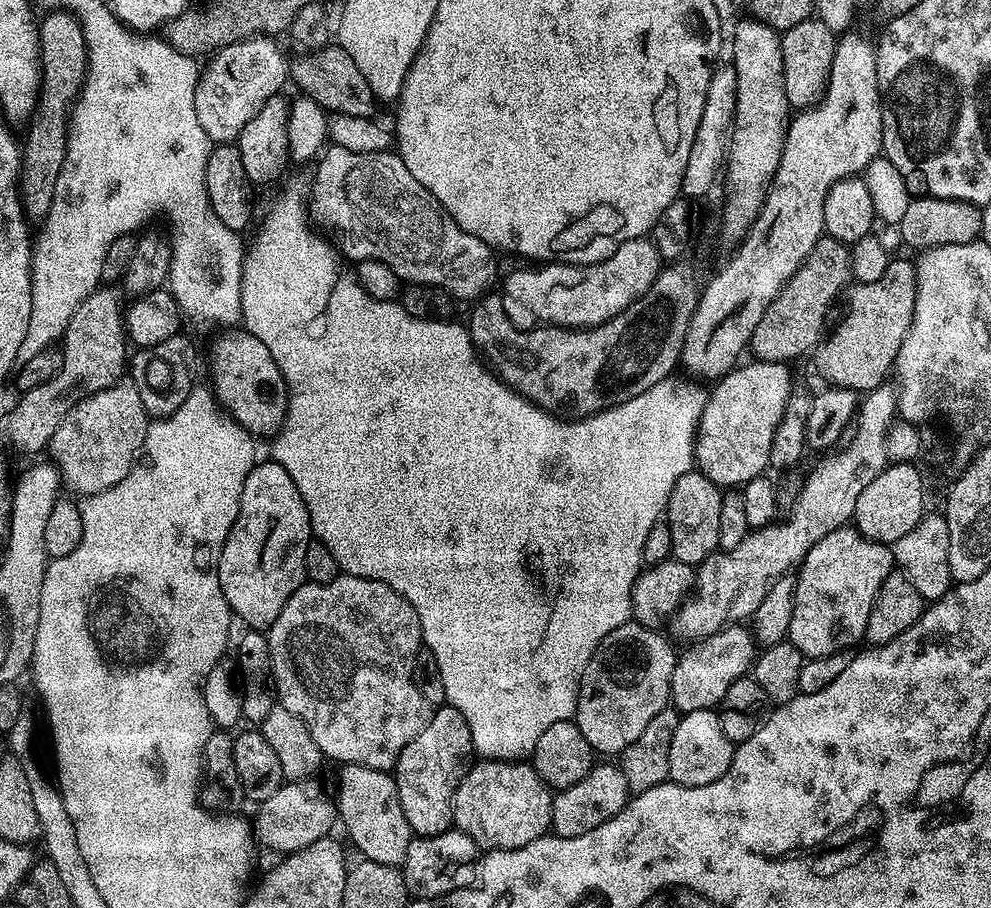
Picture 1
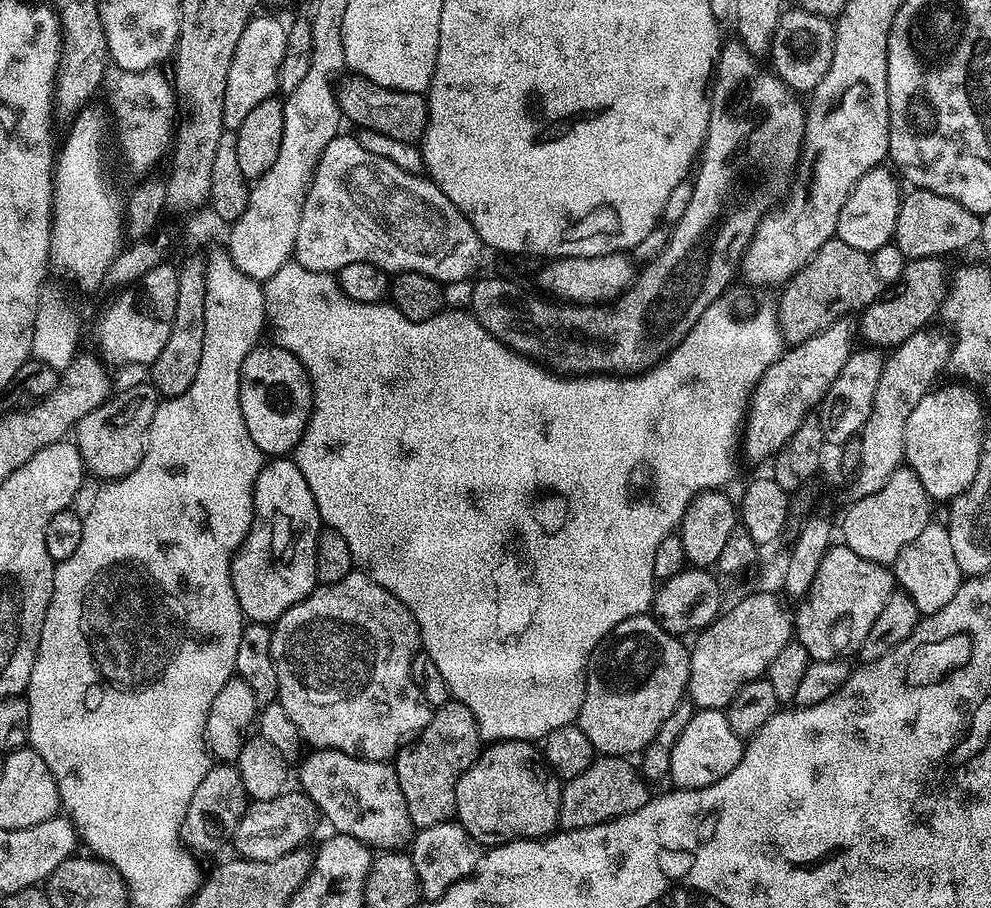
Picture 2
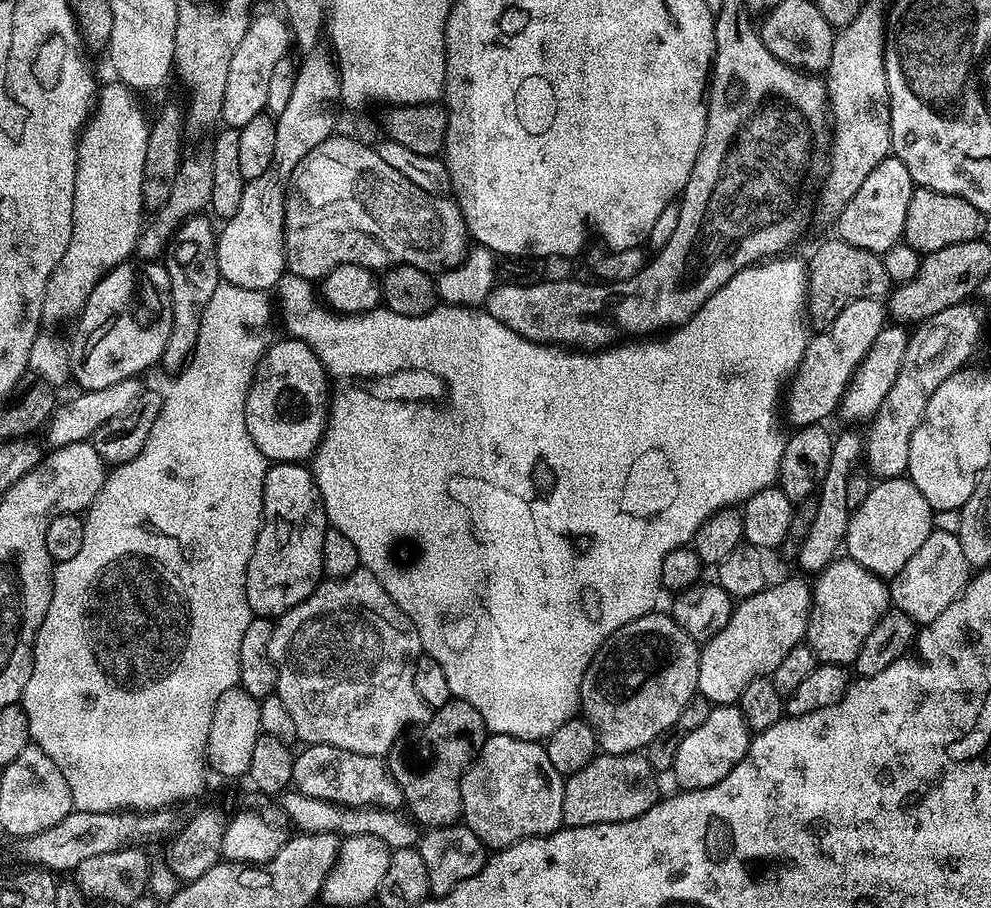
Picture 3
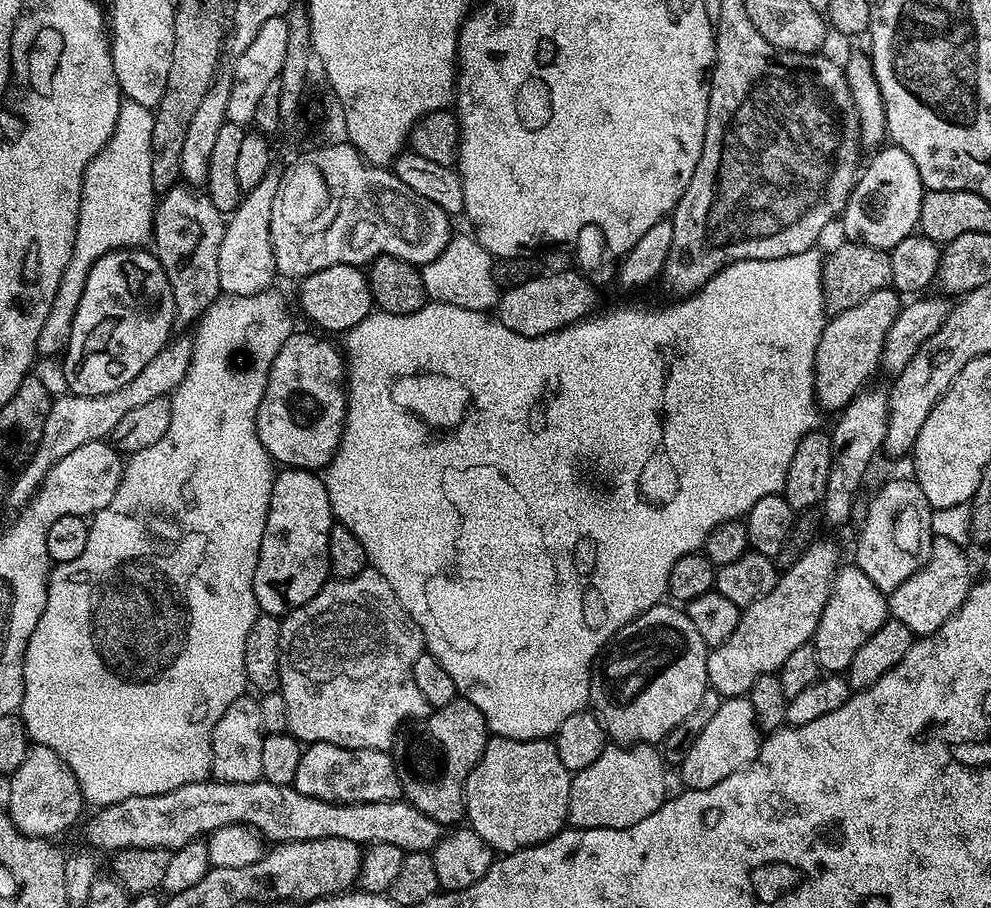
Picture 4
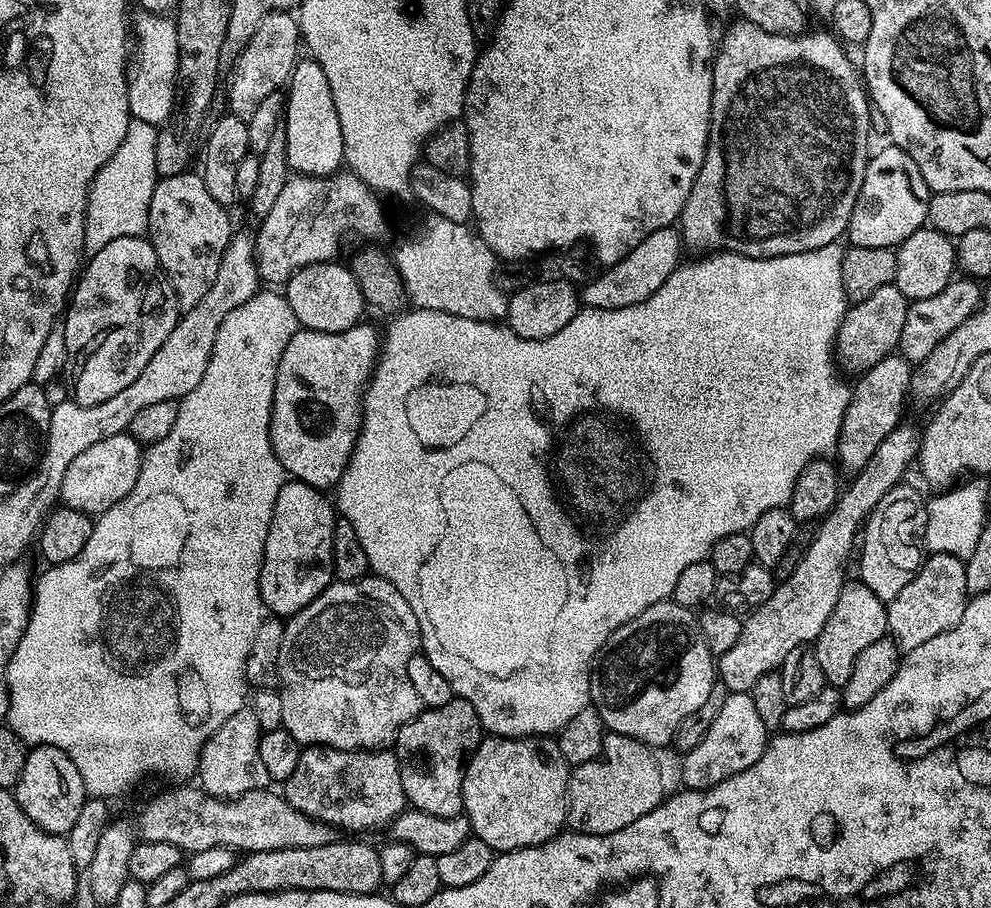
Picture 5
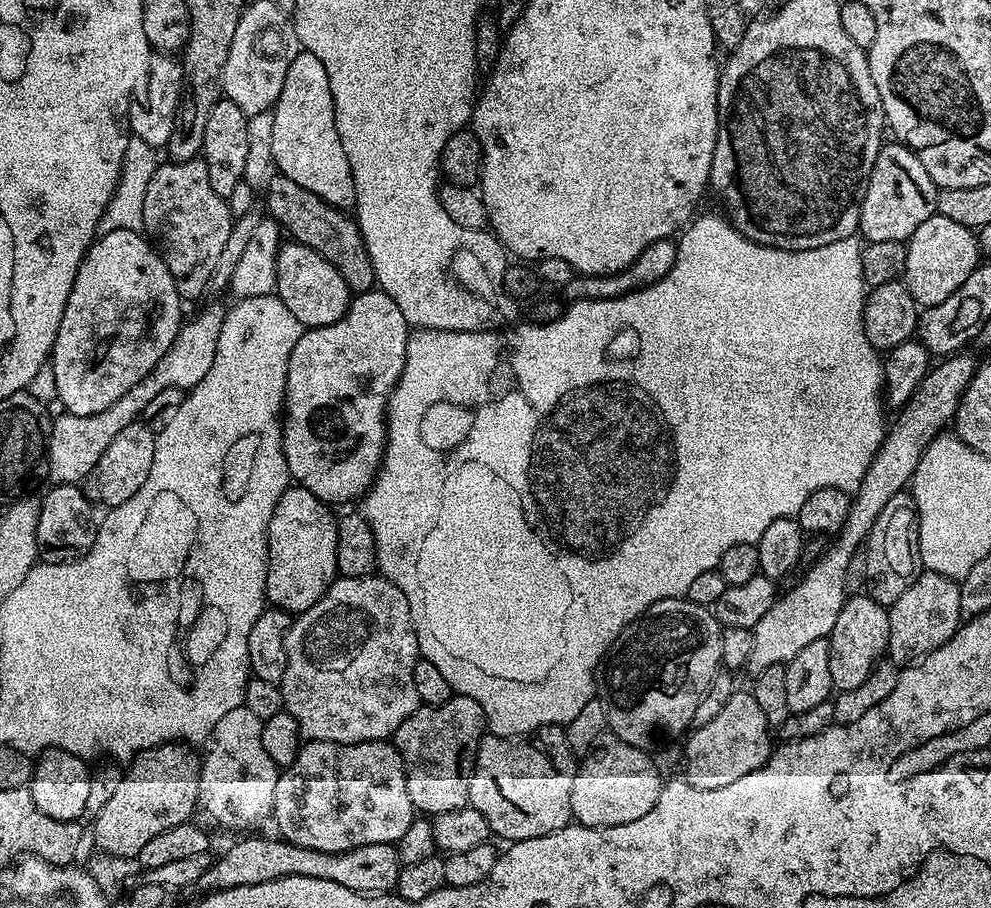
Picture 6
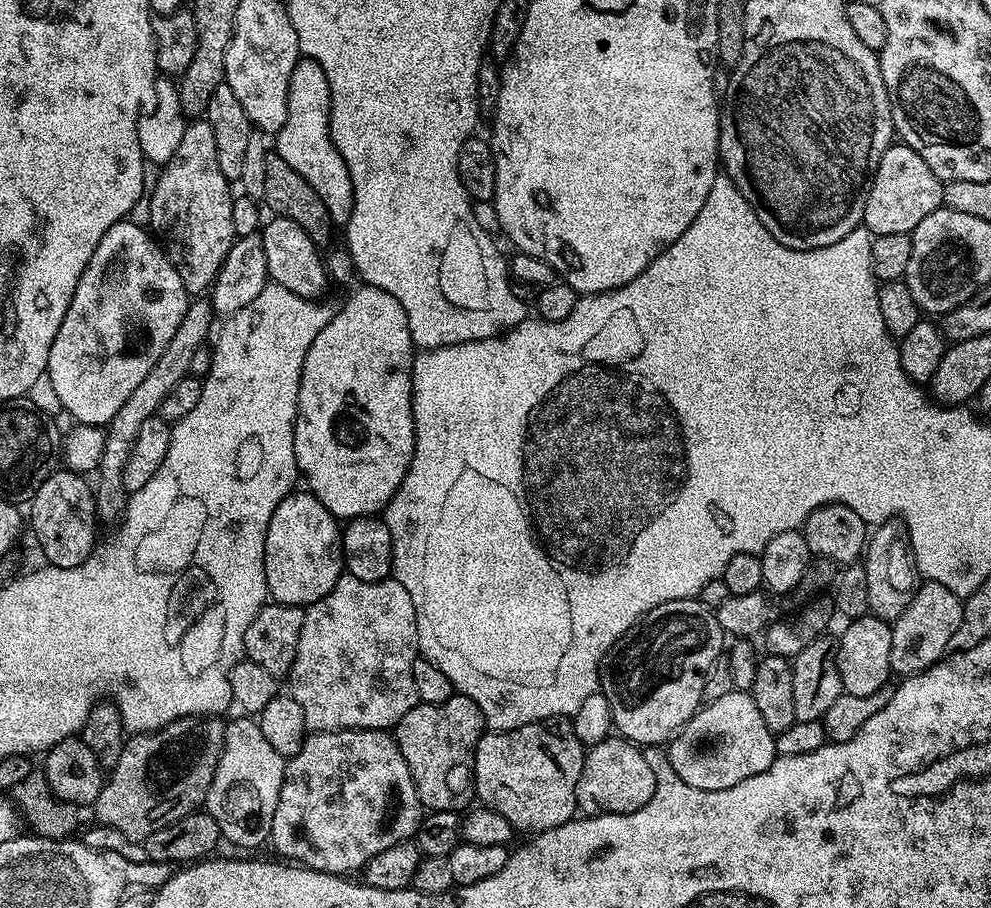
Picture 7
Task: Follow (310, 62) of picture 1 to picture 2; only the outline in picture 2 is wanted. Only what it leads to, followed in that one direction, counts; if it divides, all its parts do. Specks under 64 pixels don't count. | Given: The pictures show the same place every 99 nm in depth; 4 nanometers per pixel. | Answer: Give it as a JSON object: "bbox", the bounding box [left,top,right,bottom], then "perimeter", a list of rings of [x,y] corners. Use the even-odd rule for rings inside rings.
{"bbox":[334,74,428,144],"perimeter":[[[355,74],[345,75],[334,89],[341,117],[347,123],[349,120],[356,124],[357,129],[381,132],[407,144],[416,144],[423,137],[428,125],[428,102],[421,93],[390,90],[386,86],[378,86],[378,82],[370,82],[370,78]]]}

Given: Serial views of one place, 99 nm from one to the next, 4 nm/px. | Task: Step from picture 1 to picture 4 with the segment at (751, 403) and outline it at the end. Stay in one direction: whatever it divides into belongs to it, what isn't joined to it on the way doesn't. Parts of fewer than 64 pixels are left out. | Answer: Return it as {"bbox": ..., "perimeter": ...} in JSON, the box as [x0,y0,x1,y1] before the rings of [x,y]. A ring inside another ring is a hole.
{"bbox":[814,286,901,413],"perimeter":[[[889,286],[870,294],[866,302],[858,302],[858,306],[850,306],[850,310],[835,313],[825,323],[814,358],[816,402],[825,413],[839,413],[878,372],[886,333],[890,331],[890,326],[894,326],[894,318],[901,307],[901,297],[895,288]]]}

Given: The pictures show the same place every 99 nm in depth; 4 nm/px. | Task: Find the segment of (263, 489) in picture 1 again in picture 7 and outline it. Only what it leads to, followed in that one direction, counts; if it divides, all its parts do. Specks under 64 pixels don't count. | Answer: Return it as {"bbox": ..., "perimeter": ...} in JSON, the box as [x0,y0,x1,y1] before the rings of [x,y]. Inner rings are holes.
{"bbox":[264,490,342,606],"perimeter":[[[293,490],[289,492],[286,498],[282,498],[282,502],[278,502],[278,510],[274,510],[274,514],[270,518],[270,526],[266,530],[264,561],[266,562],[268,594],[275,603],[307,606],[314,602],[318,602],[326,594],[330,594],[330,590],[334,590],[334,582],[338,582],[338,578],[342,575],[342,528],[338,523],[337,517],[332,516],[330,510],[326,510],[326,506],[322,506],[322,502],[318,502],[318,498],[312,495],[311,492],[307,490]]]}

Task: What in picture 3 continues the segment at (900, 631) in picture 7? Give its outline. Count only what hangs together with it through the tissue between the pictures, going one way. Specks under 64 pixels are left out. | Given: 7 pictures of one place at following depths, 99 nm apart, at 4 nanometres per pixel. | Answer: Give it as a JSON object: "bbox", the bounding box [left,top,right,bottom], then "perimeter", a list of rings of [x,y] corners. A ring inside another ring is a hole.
{"bbox":[890,530,970,626],"perimeter":[[[934,530],[918,546],[918,550],[910,557],[910,562],[902,566],[897,576],[890,580],[890,600],[895,611],[905,612],[917,626],[934,622],[950,602],[954,602],[964,593],[964,587],[970,579],[970,565],[966,562],[966,554],[962,554],[962,542],[955,532]]]}

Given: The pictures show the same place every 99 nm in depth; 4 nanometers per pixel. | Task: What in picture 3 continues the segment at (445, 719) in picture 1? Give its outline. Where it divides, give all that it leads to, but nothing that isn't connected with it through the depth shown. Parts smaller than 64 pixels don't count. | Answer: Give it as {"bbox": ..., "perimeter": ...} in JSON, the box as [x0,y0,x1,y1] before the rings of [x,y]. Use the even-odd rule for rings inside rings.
{"bbox":[386,698,489,829],"perimeter":[[[453,698],[446,706],[435,709],[429,720],[405,731],[394,742],[386,757],[388,770],[402,790],[411,819],[421,829],[445,828],[461,819],[462,778],[489,735],[482,714],[470,702]]]}

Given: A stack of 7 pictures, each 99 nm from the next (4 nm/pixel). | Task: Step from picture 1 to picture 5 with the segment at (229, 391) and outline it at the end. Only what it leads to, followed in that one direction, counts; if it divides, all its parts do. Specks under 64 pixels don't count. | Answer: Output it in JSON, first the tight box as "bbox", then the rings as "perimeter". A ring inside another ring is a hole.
{"bbox":[270,322,381,490],"perimeter":[[[367,322],[344,332],[297,330],[286,342],[274,382],[270,442],[291,479],[328,490],[342,478],[360,433],[364,389],[376,367],[381,343],[378,328],[376,332]]]}

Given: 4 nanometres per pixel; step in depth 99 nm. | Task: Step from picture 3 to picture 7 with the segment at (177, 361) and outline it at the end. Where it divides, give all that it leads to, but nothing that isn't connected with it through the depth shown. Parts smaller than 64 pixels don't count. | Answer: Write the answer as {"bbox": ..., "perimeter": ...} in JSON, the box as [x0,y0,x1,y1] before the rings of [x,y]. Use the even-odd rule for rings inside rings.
{"bbox":[148,118,237,298],"perimeter":[[[196,118],[185,127],[182,142],[170,162],[159,169],[156,185],[148,196],[150,206],[149,225],[155,239],[162,245],[168,261],[178,270],[182,286],[189,297],[196,298],[207,293],[216,280],[218,270],[232,248],[232,241],[237,239],[232,221],[233,193],[228,193],[229,180],[218,166],[218,150],[214,146],[214,126],[207,118]]]}

